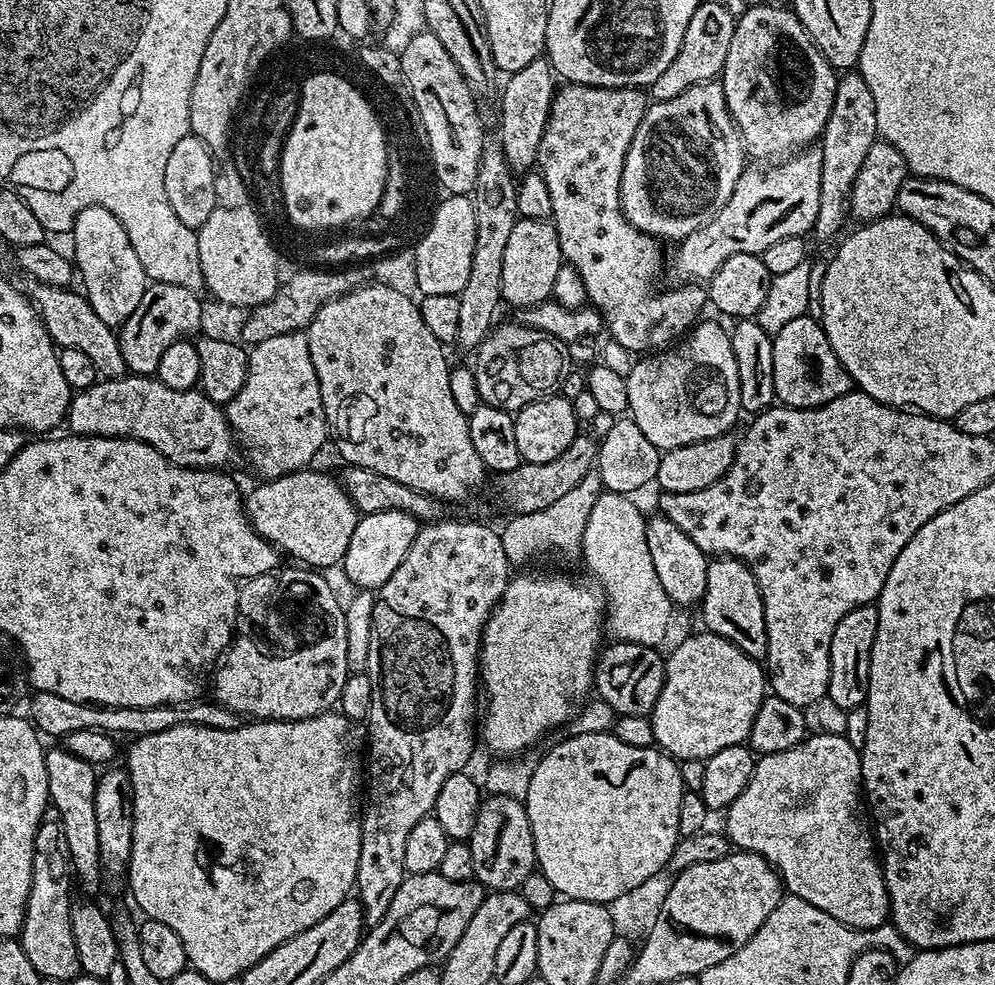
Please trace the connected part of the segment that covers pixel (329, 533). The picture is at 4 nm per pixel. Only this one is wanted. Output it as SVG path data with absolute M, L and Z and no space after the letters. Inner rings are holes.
M301 470L279 476L273 480L264 480L253 490L247 493L244 500L244 511L254 530L262 538L266 538L285 557L293 556L293 561L313 570L328 570L343 561L346 546L350 542L350 534L354 534L354 526L358 513L354 502L346 494L344 485L335 475L327 476L324 472Z

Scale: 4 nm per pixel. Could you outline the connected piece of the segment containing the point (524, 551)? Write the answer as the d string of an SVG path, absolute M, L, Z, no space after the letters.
M591 471L582 478L582 482L578 482L578 486L574 486L574 490L558 498L558 502L546 506L546 510L538 510L534 514L522 514L521 516L513 515L512 521L505 528L499 529L502 550L506 550L509 565L528 564L535 556L544 556L547 552L552 556L579 557L583 531L586 522L589 521L590 510L593 509L594 502L598 501L601 491L599 475Z

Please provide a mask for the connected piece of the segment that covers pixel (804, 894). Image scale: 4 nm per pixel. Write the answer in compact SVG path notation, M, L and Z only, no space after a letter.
M809 735L801 744L794 746L790 750L782 750L778 754L760 756L757 759L754 774L750 778L750 782L746 782L746 790L742 790L742 794L738 794L738 798L734 798L734 802L726 809L725 816L728 817L725 818L722 828L729 841L739 851L753 852L762 858L766 858L766 862L772 864L776 873L780 875L780 879L784 881L787 895L802 898L802 902L810 902L810 906L818 906L818 910L826 910L826 914L830 914L830 918L838 918L838 922L842 922L846 926L867 930L889 923L892 907L888 901L884 869L878 859L878 848L874 843L873 833L866 823L865 813L864 816L860 813L860 804L862 808L862 781L860 778L860 754L858 749L843 735Z

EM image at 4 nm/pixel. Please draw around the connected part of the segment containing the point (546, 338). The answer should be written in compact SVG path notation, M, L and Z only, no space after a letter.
M523 322L497 323L474 353L478 394L483 403L517 413L530 402L543 400L557 391L568 372L569 345L550 334L529 328Z

